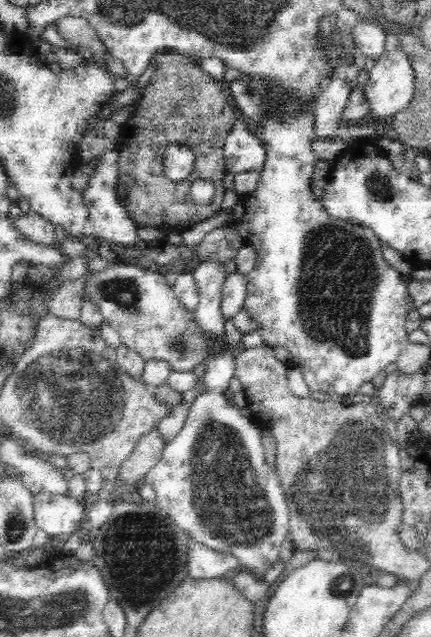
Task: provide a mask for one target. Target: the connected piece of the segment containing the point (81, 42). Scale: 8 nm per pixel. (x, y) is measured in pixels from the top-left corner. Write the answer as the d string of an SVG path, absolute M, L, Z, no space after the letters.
M64 16L64 18L58 18L54 22L54 28L60 32L60 36L68 42L68 44L74 44L74 46L86 46L92 50L92 56L94 58L104 58L106 56L106 50L108 46L100 40L100 32L96 32L88 20L82 20L82 18L76 18L76 16Z

